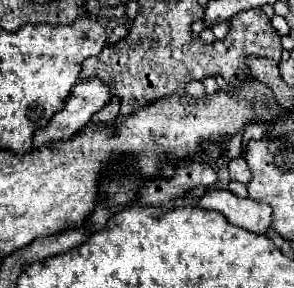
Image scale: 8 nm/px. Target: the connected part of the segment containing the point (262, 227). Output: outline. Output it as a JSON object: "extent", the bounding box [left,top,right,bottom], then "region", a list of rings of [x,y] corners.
{"extent":[198,190,272,234],"region":[[[210,190],[200,198],[198,206],[206,210],[218,210],[230,224],[254,234],[268,234],[272,228],[272,208],[266,202],[238,198],[230,190]]]}

